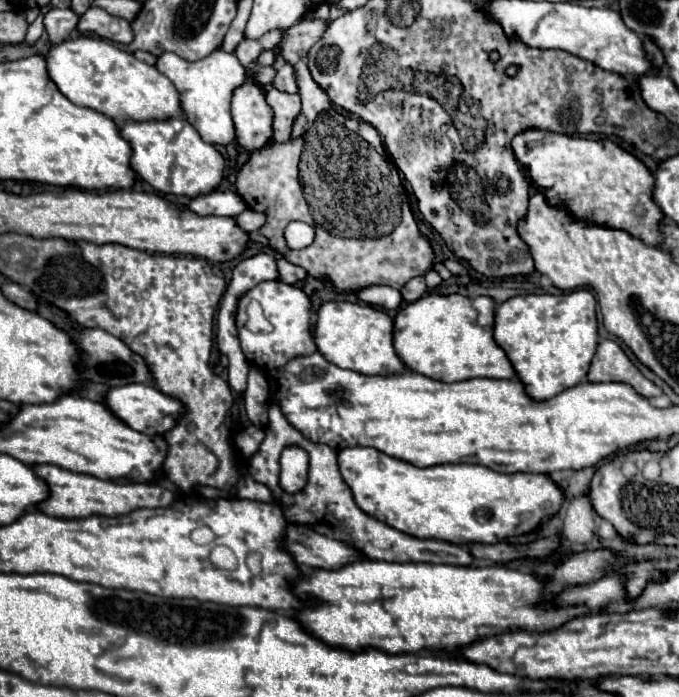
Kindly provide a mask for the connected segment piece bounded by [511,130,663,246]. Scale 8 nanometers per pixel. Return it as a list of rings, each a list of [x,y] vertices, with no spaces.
[[[523,130],[511,140],[517,162],[529,172],[529,184],[547,192],[549,206],[563,206],[575,220],[625,230],[653,246],[661,242],[661,210],[651,198],[653,174],[635,156],[611,140],[589,140],[545,130]]]

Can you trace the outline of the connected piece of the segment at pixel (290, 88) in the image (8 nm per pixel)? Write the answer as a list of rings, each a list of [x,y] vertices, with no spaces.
[[[283,64],[273,82],[271,82],[273,88],[277,88],[279,92],[287,92],[287,94],[297,94],[297,84],[295,84],[295,74],[293,74],[293,68],[289,64]]]

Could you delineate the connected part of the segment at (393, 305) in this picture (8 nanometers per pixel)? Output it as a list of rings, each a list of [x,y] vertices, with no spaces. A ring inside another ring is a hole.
[[[369,286],[357,292],[357,298],[369,306],[377,306],[383,310],[397,310],[401,306],[401,294],[389,286]]]

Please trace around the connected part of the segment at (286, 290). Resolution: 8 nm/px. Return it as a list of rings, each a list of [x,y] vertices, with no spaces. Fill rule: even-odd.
[[[281,280],[261,282],[261,284],[257,284],[255,288],[251,288],[249,292],[245,292],[245,294],[239,298],[239,302],[237,302],[237,316],[235,316],[235,318],[237,318],[237,328],[241,330],[241,332],[239,332],[239,338],[241,338],[241,350],[243,350],[245,358],[247,358],[253,366],[257,366],[257,368],[269,372],[269,370],[275,370],[275,368],[283,366],[285,362],[289,362],[289,360],[295,358],[295,356],[313,354],[317,348],[315,348],[313,336],[311,336],[311,332],[309,332],[309,322],[311,322],[311,310],[309,310],[309,308],[311,308],[311,302],[309,302],[307,294],[305,294],[303,290],[299,290],[299,288],[295,288],[295,286],[289,286],[289,284],[281,282]],[[249,300],[257,300],[257,302],[261,304],[265,318],[267,318],[267,320],[271,322],[271,326],[273,326],[273,330],[271,330],[269,334],[253,334],[253,332],[249,332],[249,330],[241,330],[241,328],[247,324],[245,306],[247,306]]]

